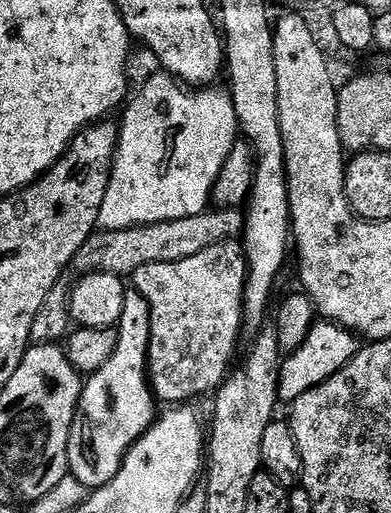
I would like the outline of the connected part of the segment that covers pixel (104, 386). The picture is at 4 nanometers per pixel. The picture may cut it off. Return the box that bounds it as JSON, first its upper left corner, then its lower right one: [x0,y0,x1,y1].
[67,290,157,490]

